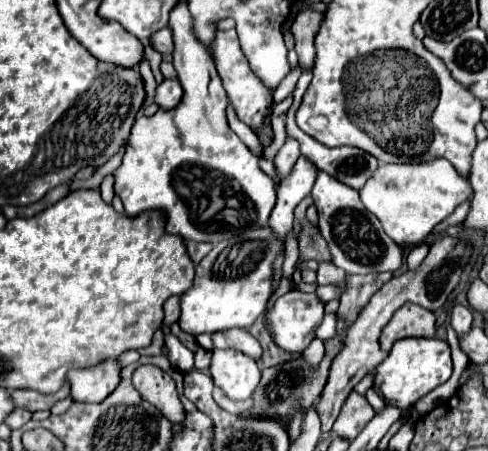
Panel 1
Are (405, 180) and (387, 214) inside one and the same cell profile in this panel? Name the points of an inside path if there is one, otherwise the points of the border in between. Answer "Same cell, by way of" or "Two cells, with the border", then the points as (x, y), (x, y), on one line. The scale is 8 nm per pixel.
Same cell, by way of (402, 187)

